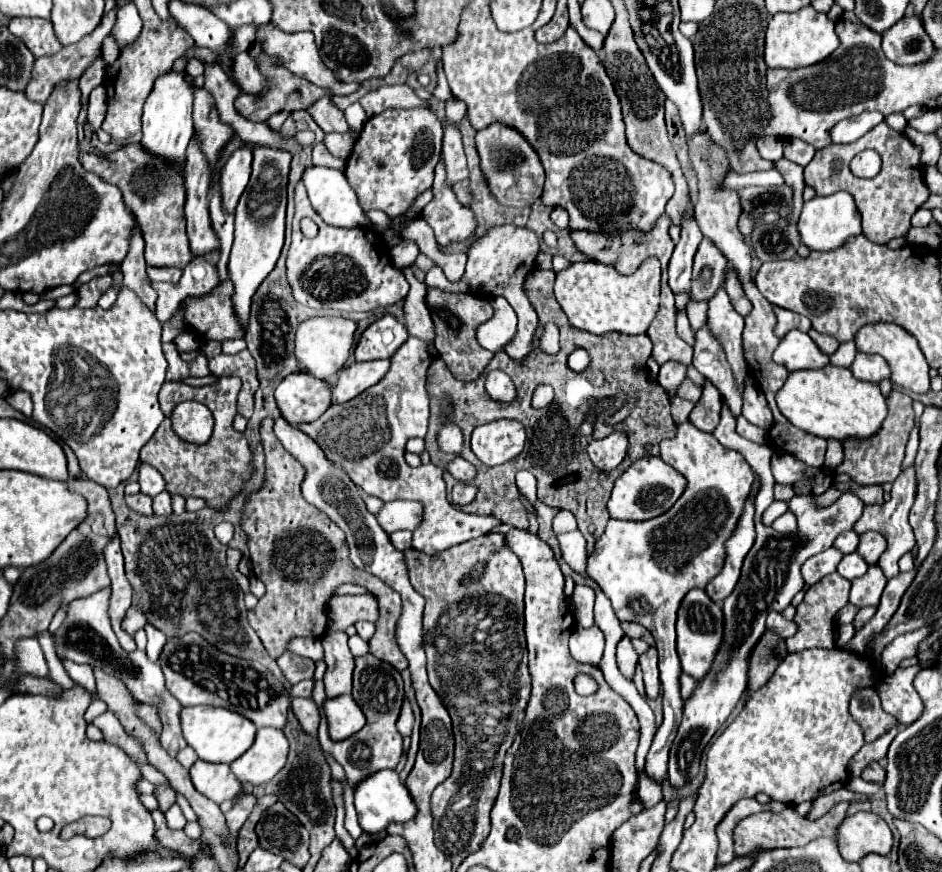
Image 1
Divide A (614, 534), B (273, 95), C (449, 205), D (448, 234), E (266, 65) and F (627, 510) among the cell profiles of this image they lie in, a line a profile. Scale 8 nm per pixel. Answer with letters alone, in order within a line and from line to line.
A
B E
C D
F

